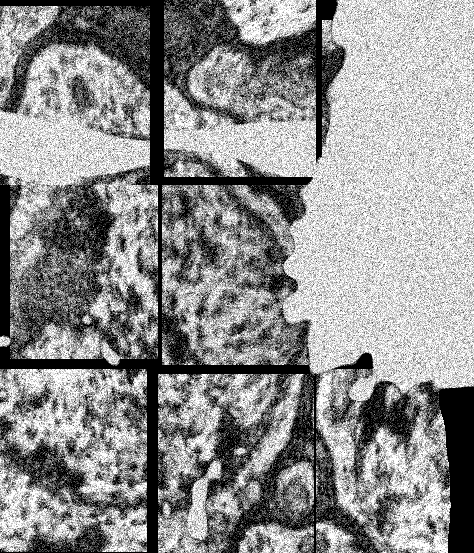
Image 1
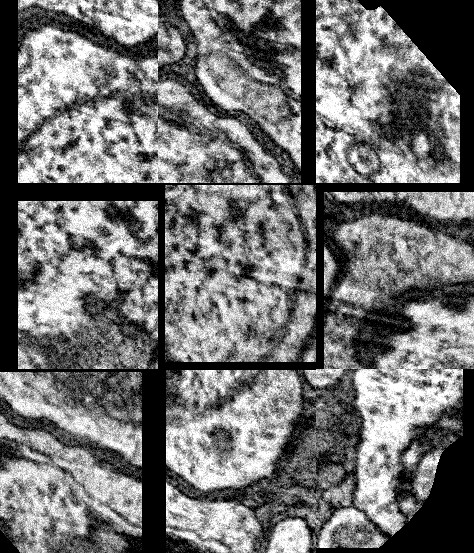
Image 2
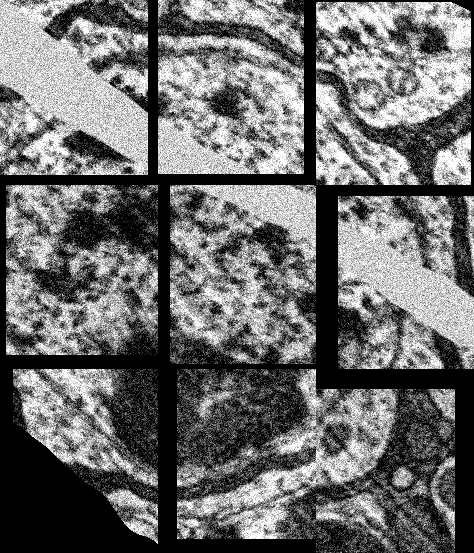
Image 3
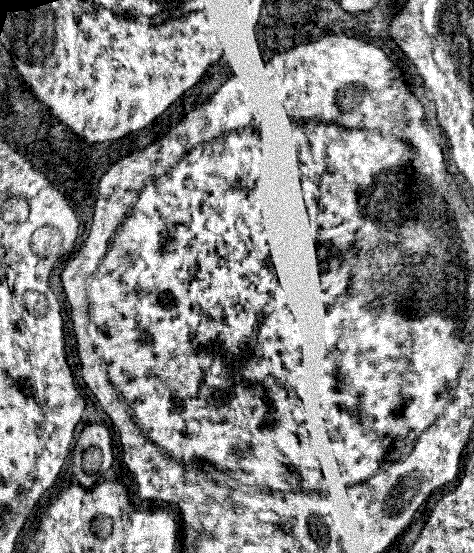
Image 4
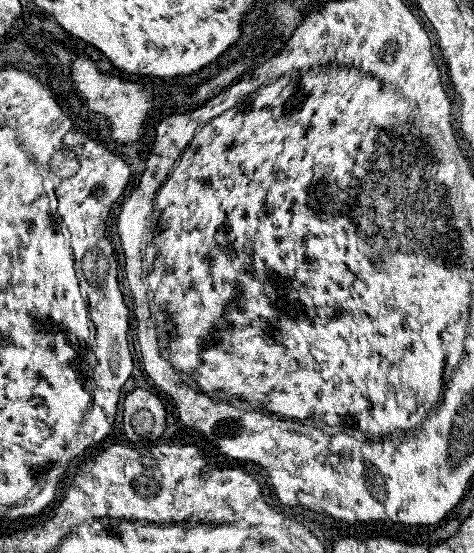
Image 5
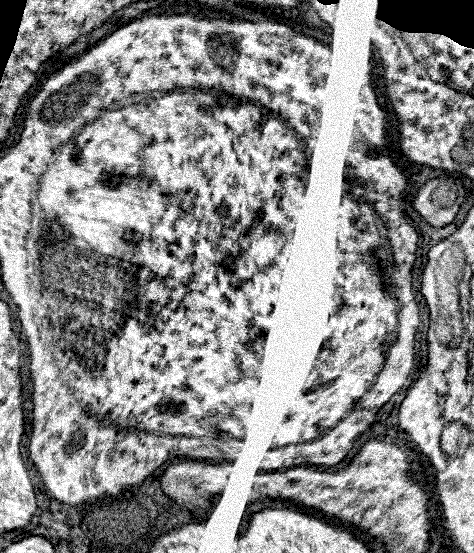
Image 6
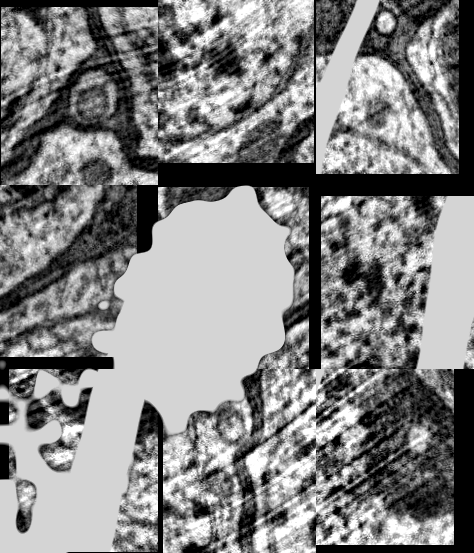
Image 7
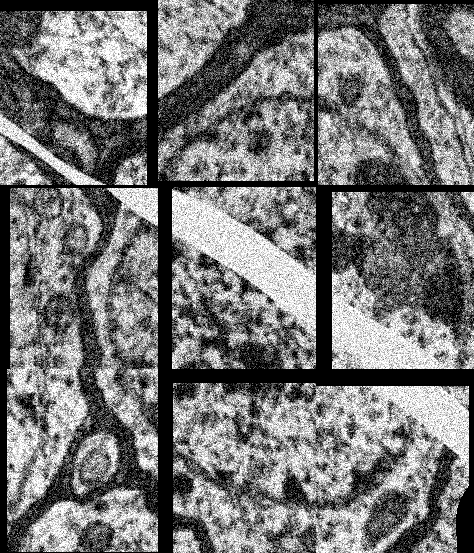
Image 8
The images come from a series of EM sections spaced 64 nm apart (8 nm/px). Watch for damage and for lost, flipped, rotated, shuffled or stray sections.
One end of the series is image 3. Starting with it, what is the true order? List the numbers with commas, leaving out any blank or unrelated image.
3, 7, 4, 8, 5, 6, 2, 1

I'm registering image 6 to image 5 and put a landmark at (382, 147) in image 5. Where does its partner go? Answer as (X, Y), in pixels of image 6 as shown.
(94, 349)

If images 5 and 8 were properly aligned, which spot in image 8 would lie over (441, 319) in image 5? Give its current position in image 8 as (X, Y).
(386, 413)

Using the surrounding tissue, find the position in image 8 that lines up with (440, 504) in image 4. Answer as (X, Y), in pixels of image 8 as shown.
(415, 543)

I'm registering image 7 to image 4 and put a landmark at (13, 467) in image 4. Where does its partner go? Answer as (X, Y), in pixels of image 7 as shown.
(6, 91)

